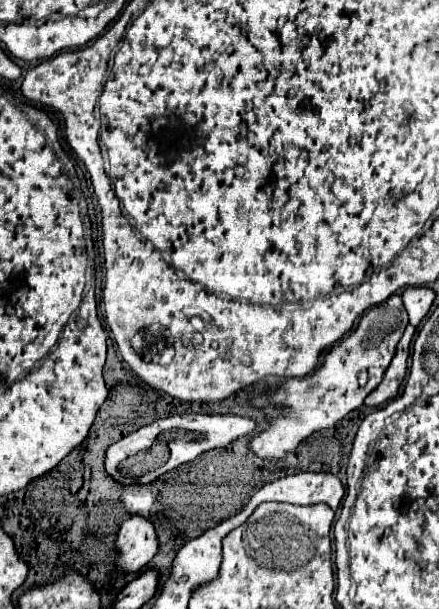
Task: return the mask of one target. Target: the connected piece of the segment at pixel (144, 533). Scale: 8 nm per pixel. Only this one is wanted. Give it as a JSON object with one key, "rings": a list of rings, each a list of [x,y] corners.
{"rings":[[[132,515],[122,523],[116,547],[120,551],[116,565],[122,571],[138,571],[146,567],[160,547],[154,523],[144,515]]]}

